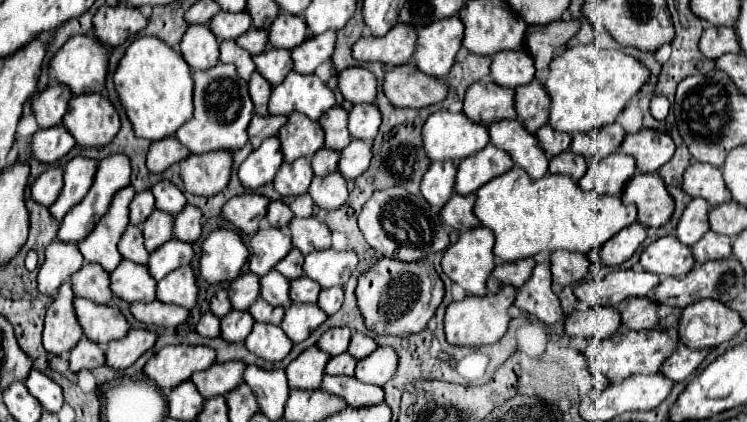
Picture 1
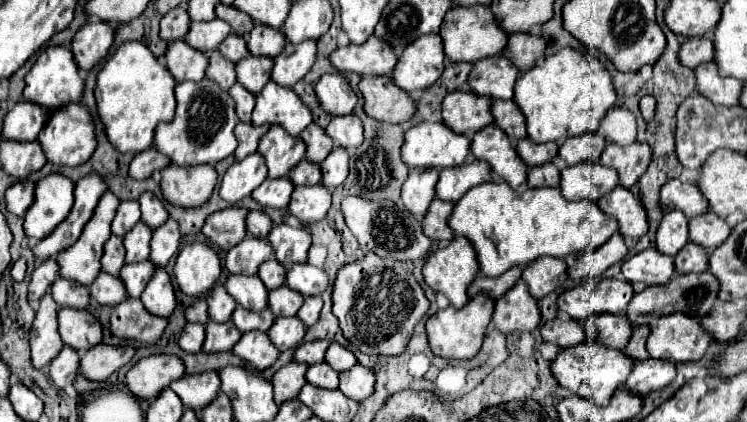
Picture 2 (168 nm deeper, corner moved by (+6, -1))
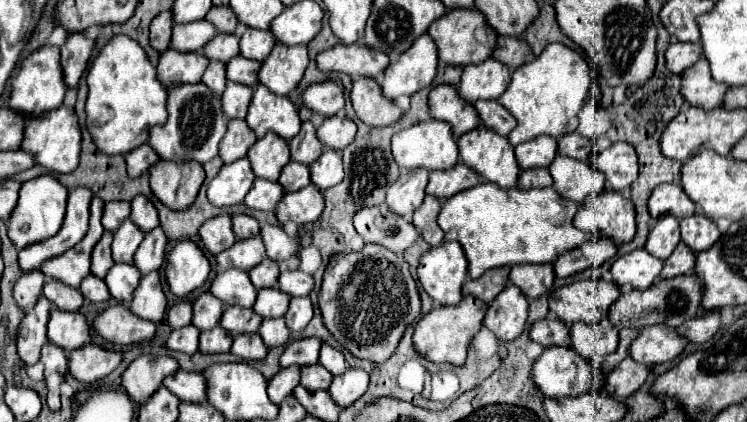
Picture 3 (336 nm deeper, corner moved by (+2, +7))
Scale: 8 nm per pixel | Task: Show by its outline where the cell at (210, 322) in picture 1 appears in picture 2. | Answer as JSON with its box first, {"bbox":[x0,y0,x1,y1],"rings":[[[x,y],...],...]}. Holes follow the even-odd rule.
{"bbox":[178,324,204,354],"rings":[[[186,324],[184,332],[182,332],[180,340],[178,340],[178,346],[184,352],[196,354],[196,352],[202,350],[202,344],[204,344],[204,326],[200,326],[200,324]]]}

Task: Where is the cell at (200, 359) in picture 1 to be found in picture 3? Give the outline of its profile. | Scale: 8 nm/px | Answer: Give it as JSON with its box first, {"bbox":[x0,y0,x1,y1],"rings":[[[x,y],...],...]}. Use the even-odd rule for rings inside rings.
{"bbox":[122,356,178,404],"rings":[[[138,356],[122,374],[122,386],[134,402],[144,404],[152,396],[166,376],[176,372],[178,360],[172,356]]]}

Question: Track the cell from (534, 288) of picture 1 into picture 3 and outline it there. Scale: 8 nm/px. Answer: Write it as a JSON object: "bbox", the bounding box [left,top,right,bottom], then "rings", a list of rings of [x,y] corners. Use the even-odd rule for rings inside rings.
{"bbox":[484,284,530,342],"rings":[[[506,284],[506,288],[488,304],[484,326],[504,342],[514,340],[526,328],[528,308],[530,304],[524,300],[524,296],[520,296],[520,288]]]}

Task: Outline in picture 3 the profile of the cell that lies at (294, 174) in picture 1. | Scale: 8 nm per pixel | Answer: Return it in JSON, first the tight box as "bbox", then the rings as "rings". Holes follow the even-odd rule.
{"bbox":[244,180,284,210],"rings":[[[254,180],[254,186],[244,198],[244,204],[254,210],[274,210],[280,202],[280,196],[284,196],[284,188],[280,188],[280,182]]]}

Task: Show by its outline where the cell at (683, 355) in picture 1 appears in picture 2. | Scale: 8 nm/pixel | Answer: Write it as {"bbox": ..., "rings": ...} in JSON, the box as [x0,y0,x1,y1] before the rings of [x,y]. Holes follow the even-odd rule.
{"bbox":[622,360,676,396],"rings":[[[640,360],[634,364],[630,376],[622,384],[634,396],[646,396],[654,390],[662,390],[676,376],[676,364],[664,364],[664,360]]]}

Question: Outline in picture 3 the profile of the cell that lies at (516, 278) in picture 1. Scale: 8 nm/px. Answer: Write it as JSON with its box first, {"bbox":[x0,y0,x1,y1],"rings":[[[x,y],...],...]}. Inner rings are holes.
{"bbox":[462,268,510,302],"rings":[[[492,268],[476,280],[468,278],[462,286],[462,294],[464,296],[472,294],[472,296],[484,300],[484,302],[490,302],[504,290],[504,286],[508,282],[508,272],[510,272],[510,268]]]}

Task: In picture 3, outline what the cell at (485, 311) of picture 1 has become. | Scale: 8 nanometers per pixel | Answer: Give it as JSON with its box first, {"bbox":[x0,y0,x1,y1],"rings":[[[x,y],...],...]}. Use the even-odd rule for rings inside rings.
{"bbox":[414,296,488,366],"rings":[[[464,296],[458,306],[440,306],[420,318],[420,322],[414,328],[414,348],[432,362],[450,362],[454,366],[462,366],[468,356],[470,342],[474,334],[482,328],[484,316],[486,316],[488,304],[480,302],[474,296]]]}

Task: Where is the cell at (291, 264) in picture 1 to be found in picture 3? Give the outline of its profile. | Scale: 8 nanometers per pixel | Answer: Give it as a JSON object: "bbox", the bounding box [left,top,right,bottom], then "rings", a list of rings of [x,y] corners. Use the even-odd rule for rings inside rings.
{"bbox":[250,258,280,290],"rings":[[[264,258],[258,266],[254,266],[250,270],[250,280],[258,290],[260,288],[272,288],[272,286],[276,286],[276,276],[278,274],[280,274],[278,264],[274,260]]]}

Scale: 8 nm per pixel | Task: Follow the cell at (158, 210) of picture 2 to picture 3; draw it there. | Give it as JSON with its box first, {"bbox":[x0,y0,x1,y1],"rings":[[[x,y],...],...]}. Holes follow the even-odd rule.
{"bbox":[132,194,160,232],"rings":[[[140,194],[140,196],[136,196],[134,200],[132,200],[132,222],[136,224],[136,226],[140,226],[144,232],[150,232],[150,230],[154,230],[158,224],[160,224],[160,220],[158,220],[158,212],[156,212],[156,208],[154,208],[154,204],[144,196],[144,194]]]}

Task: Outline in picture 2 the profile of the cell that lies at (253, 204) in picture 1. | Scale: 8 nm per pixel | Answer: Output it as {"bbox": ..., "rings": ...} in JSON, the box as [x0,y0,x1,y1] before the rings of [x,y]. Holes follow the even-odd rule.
{"bbox":[202,208,248,250],"rings":[[[226,208],[220,212],[214,212],[204,228],[202,234],[218,244],[222,250],[230,250],[232,246],[236,246],[238,242],[242,242],[246,238],[246,228],[244,228],[244,220],[246,220],[248,210],[244,208]]]}

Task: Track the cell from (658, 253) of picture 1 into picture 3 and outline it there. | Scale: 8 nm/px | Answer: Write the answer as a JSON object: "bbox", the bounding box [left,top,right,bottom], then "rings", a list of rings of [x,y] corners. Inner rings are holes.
{"bbox":[612,250,664,290],"rings":[[[632,250],[624,256],[620,256],[612,264],[612,276],[618,286],[632,284],[638,290],[646,290],[654,284],[654,280],[660,276],[664,268],[662,260],[656,260],[648,250]]]}

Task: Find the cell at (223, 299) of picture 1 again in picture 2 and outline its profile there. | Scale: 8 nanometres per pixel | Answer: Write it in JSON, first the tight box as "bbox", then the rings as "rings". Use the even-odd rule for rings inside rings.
{"bbox":[184,300,208,324],"rings":[[[198,300],[198,302],[194,302],[190,308],[186,308],[184,318],[186,318],[186,322],[198,322],[198,324],[206,324],[206,322],[208,322],[206,300]]]}

